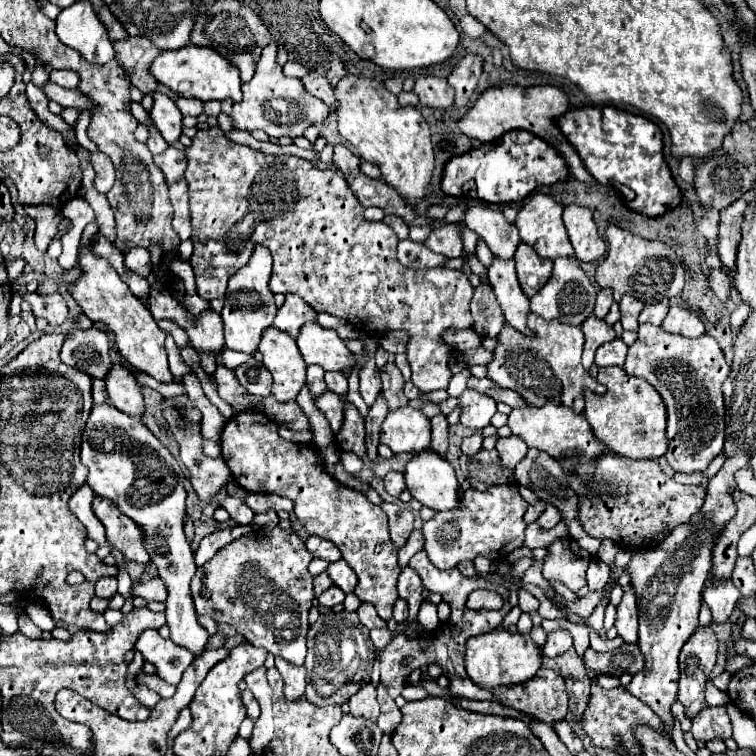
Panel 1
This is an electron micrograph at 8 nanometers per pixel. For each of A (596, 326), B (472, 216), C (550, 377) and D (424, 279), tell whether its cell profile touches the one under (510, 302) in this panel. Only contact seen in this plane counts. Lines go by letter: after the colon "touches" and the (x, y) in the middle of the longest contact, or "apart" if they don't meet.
A: apart
B: touches (502, 258)
C: touches (519, 331)
D: apart

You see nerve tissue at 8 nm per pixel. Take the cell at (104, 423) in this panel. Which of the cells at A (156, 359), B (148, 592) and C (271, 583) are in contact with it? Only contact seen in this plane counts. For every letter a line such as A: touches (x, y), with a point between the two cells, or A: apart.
A: apart
B: touches (165, 588)
C: touches (191, 593)

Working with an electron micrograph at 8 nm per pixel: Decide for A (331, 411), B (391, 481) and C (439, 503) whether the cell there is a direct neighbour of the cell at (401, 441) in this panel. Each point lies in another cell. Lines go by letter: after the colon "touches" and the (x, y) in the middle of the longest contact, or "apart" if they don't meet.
A: apart
B: apart
C: touches (421, 451)

